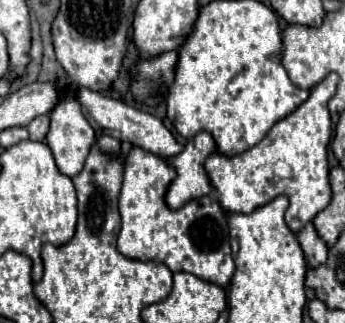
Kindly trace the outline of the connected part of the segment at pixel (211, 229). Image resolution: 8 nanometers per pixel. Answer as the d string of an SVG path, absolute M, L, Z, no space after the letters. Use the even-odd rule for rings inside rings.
M141 147L131 149L119 193L121 231L117 237L117 249L127 259L159 261L165 263L171 273L185 271L203 281L227 287L235 271L227 217L217 199L211 197L195 199L179 211L169 209L165 203L165 191L173 179L175 169L169 167L159 155L153 155Z

